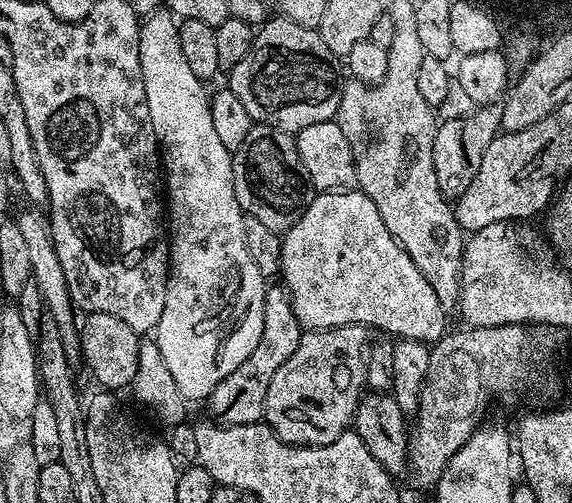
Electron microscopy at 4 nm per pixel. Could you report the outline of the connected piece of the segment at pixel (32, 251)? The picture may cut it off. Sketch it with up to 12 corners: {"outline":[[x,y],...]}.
{"outline":[[39,209],[16,221],[31,279],[59,330],[65,356],[81,359],[76,307],[51,229]]}

